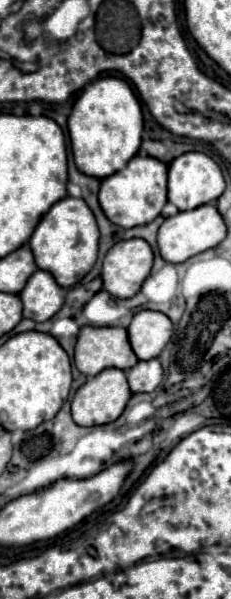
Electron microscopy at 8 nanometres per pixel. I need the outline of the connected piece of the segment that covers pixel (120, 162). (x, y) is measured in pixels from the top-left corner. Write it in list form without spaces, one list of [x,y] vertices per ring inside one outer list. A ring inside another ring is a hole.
[[[99,77],[85,85],[81,97],[75,101],[67,129],[77,169],[85,175],[105,179],[137,155],[143,131],[143,111],[127,81],[119,77]]]

